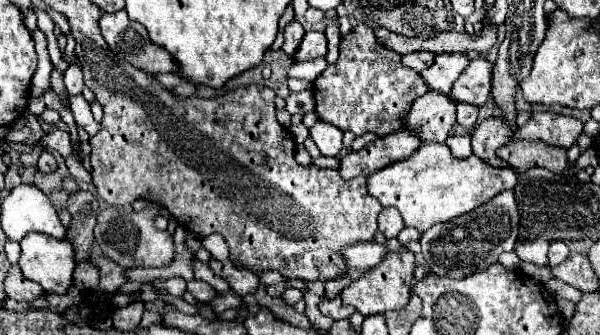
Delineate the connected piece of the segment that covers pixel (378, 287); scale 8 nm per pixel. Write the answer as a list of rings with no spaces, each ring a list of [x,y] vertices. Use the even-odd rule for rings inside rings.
[[[403,248],[401,252],[391,252],[379,266],[371,268],[367,274],[363,274],[355,282],[351,282],[341,292],[341,300],[343,300],[343,304],[355,306],[355,310],[361,316],[383,314],[387,310],[401,310],[407,306],[409,296],[411,296],[413,270],[415,270],[415,256],[411,250]]]

